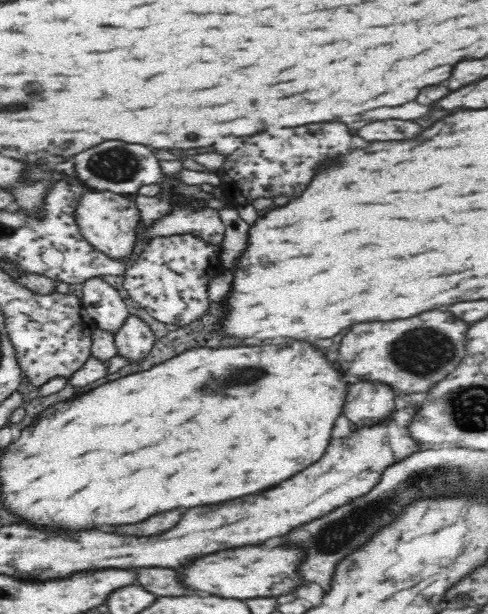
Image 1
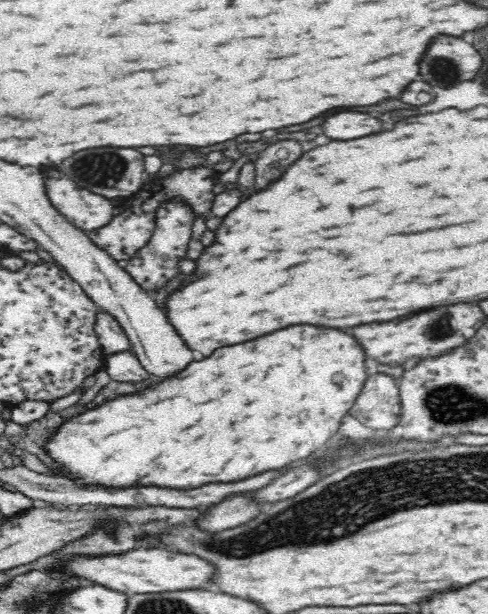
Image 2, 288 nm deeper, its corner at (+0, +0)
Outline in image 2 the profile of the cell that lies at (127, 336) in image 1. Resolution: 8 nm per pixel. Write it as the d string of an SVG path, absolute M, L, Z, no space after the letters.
M124 350L118 354L106 354L106 370L112 380L118 382L134 382L138 384L140 380L146 380L150 372L142 366L138 356L132 350Z

